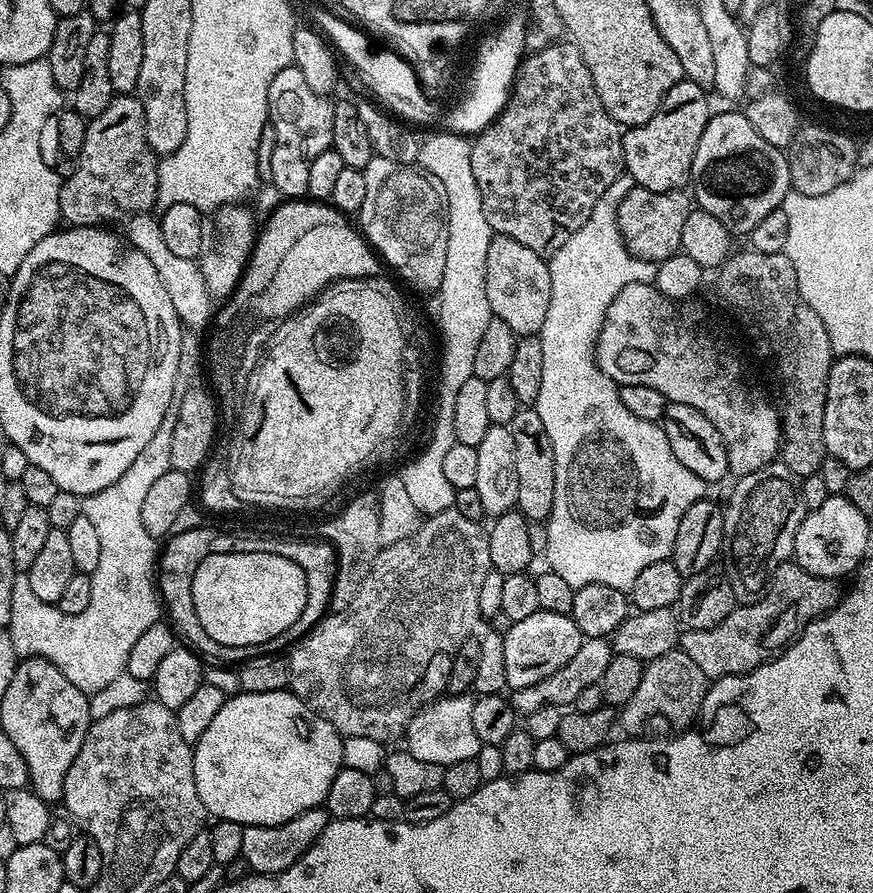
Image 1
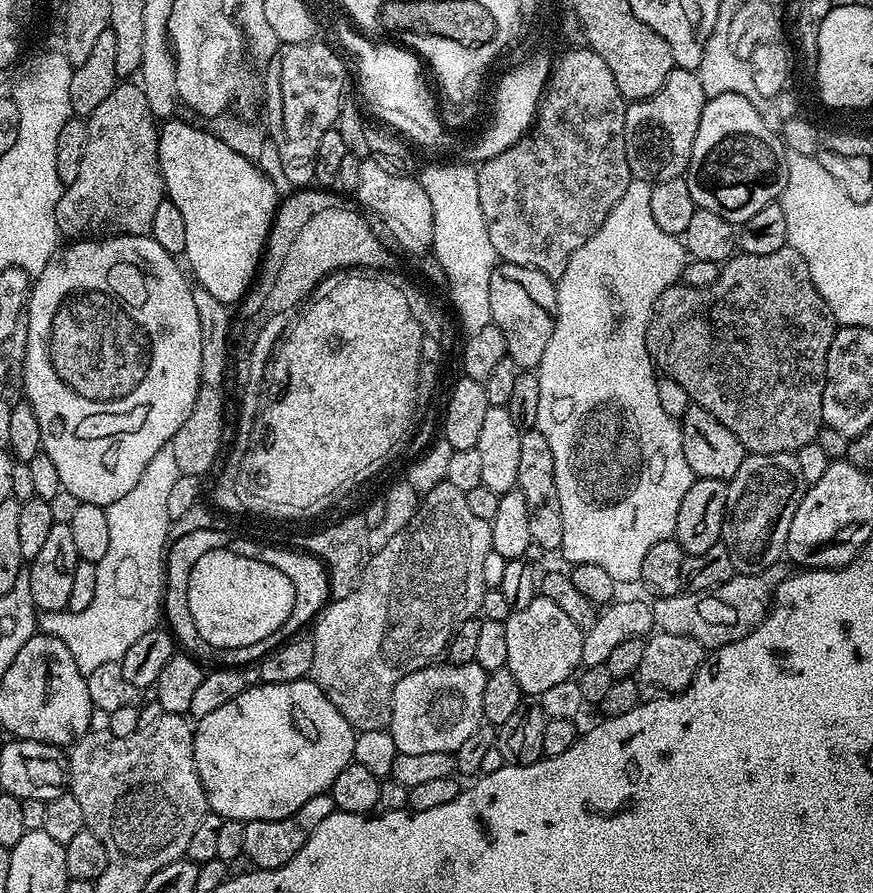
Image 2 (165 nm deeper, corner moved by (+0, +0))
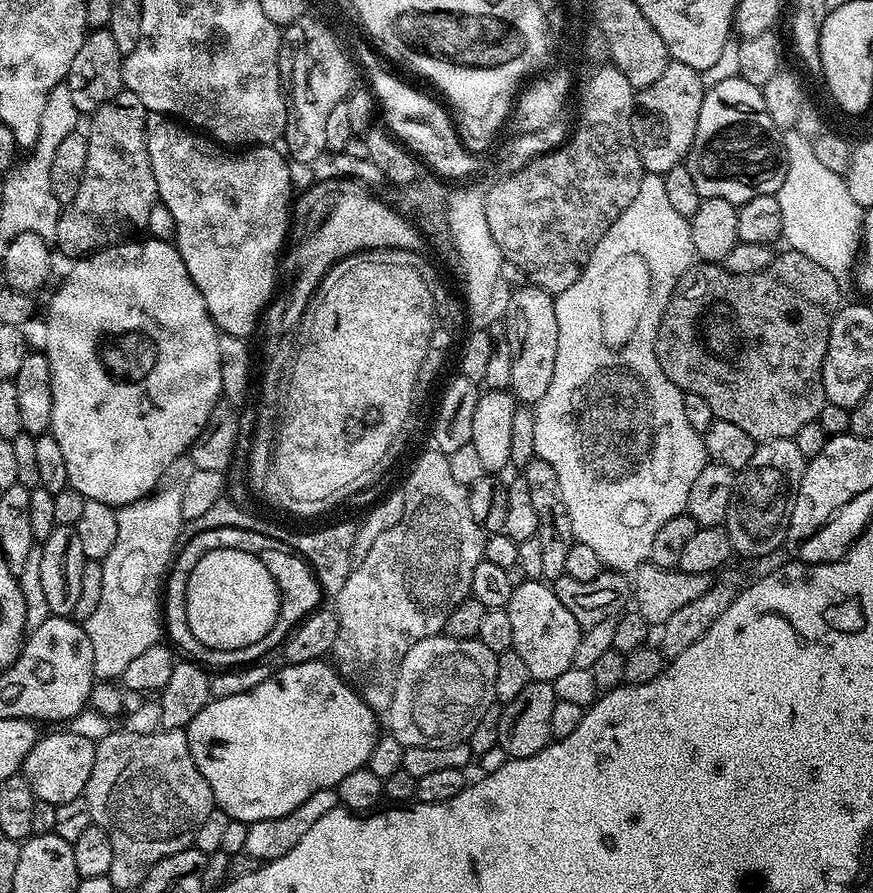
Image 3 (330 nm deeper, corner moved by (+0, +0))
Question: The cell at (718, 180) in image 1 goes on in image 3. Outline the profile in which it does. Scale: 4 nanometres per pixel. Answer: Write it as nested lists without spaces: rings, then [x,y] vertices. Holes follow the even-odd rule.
[[[740,75],[707,89],[686,166],[701,198],[726,198],[739,206],[750,198],[775,196],[786,178],[784,146],[774,118],[766,110],[763,91]]]

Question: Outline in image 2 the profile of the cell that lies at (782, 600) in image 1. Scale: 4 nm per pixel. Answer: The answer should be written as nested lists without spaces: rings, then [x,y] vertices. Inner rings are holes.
[[[781,562],[758,574],[733,574],[724,584],[705,592],[681,590],[673,596],[658,596],[651,601],[652,622],[666,634],[692,636],[705,650],[715,650],[749,636],[764,621],[764,615],[776,595],[776,588],[790,574],[787,563]]]

